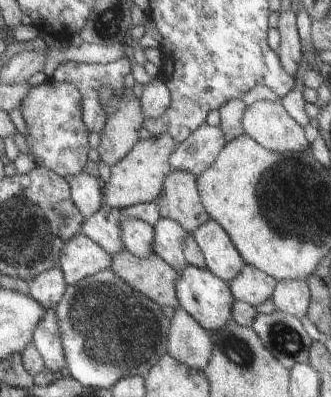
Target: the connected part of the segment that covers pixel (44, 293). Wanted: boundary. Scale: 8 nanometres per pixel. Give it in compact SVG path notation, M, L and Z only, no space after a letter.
M58 266L38 273L26 282L28 295L44 308L54 308L67 287Z

